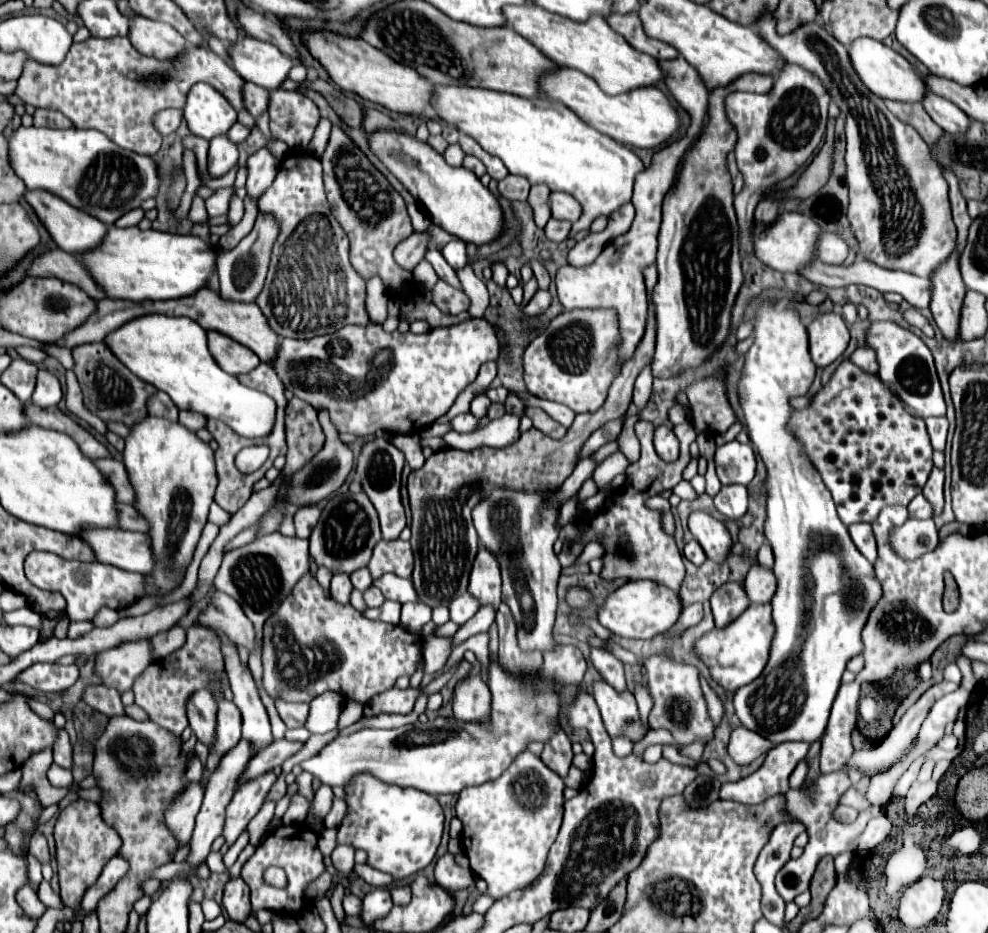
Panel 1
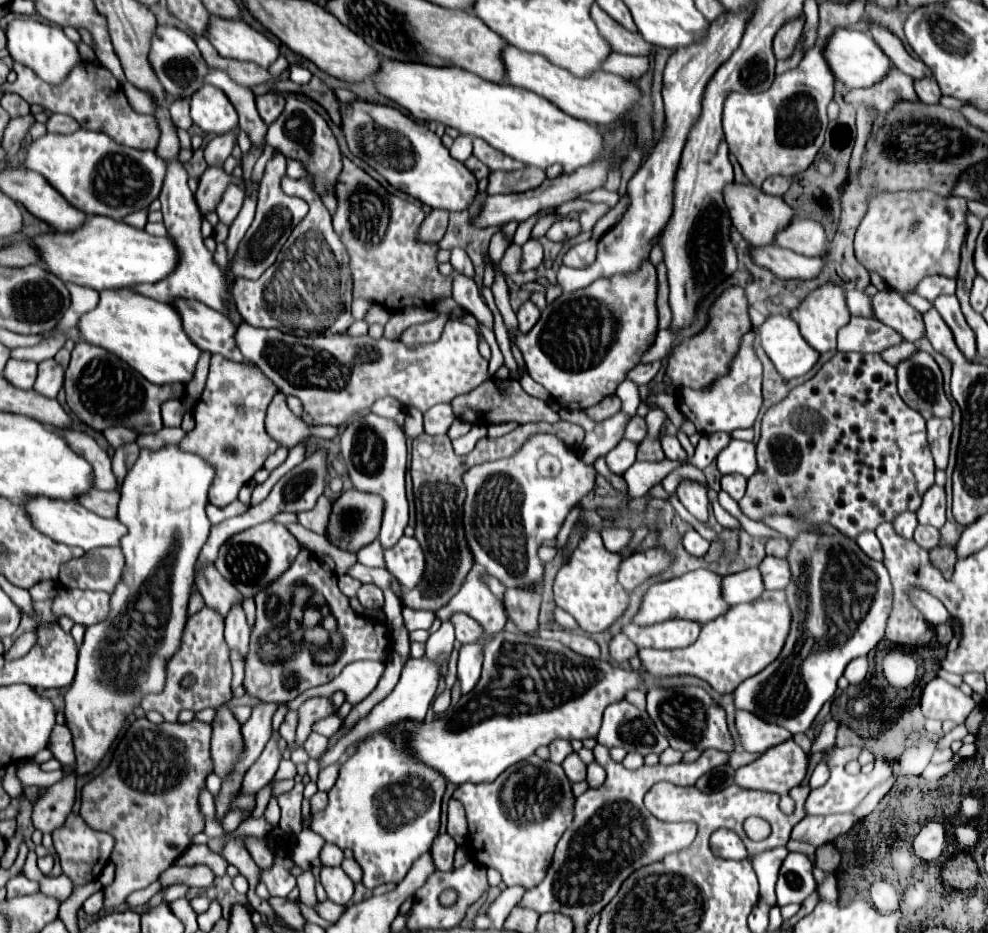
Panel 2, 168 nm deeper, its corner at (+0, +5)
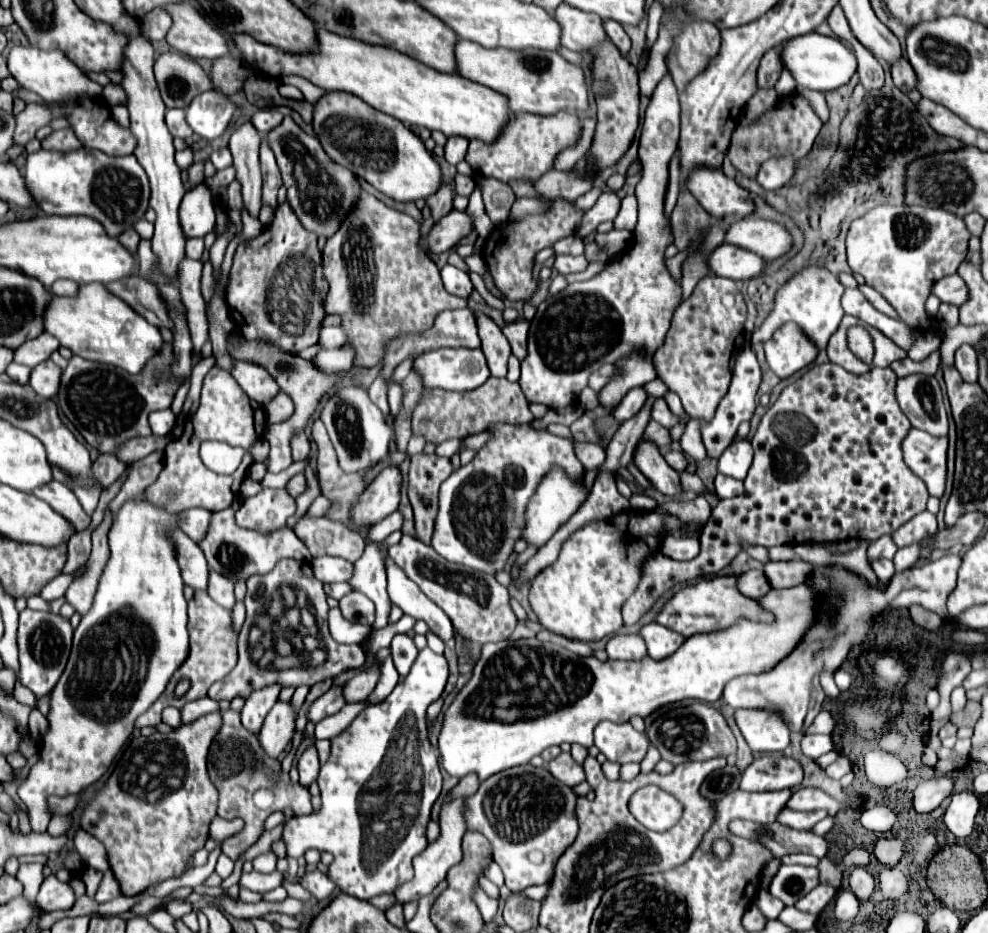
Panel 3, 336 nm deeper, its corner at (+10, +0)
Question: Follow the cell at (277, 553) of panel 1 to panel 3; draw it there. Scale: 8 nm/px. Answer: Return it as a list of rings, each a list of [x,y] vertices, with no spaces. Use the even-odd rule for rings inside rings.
[[[231,507],[213,513],[209,531],[205,535],[205,539],[201,541],[201,549],[207,557],[209,567],[215,573],[221,573],[223,577],[229,577],[233,583],[237,583],[239,579],[247,581],[251,575],[263,575],[275,569],[279,559],[297,559],[301,562],[311,562],[312,556],[309,549],[293,533],[293,529],[285,527],[285,529],[275,529],[271,535],[265,535],[261,531],[249,531],[249,529],[241,529],[235,525],[233,521],[235,512]]]

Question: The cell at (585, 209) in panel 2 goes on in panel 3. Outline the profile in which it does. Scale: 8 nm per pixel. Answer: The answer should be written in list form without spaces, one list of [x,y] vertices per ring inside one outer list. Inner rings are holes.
[[[601,193],[597,203],[583,215],[579,229],[577,229],[577,235],[587,237],[587,235],[595,233],[599,223],[613,221],[617,211],[619,211],[619,203],[621,203],[621,199],[615,193]]]

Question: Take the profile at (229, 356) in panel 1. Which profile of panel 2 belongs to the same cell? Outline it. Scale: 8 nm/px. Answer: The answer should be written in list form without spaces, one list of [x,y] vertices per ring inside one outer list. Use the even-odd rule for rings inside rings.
[[[175,298],[173,306],[181,318],[185,334],[189,336],[189,340],[193,340],[195,346],[199,346],[201,350],[209,350],[211,354],[221,354],[227,360],[243,362],[239,348],[235,348],[235,330],[237,328],[231,326],[231,322],[221,312],[213,312],[213,308],[207,308],[205,304],[199,304],[199,302],[189,300],[189,298]]]

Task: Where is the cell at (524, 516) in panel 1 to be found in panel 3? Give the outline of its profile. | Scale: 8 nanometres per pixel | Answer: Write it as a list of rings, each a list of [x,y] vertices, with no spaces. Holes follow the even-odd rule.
[[[497,423],[489,427],[495,431],[493,439],[487,441],[475,455],[475,459],[449,475],[443,481],[439,491],[439,515],[435,521],[435,533],[431,547],[451,563],[461,563],[471,569],[497,575],[505,571],[505,565],[513,553],[515,543],[521,539],[521,529],[525,529],[525,509],[529,497],[537,491],[537,485],[545,479],[553,467],[559,467],[567,473],[571,481],[581,481],[585,469],[577,461],[573,443],[569,439],[551,435],[549,431],[535,431],[531,425],[505,425]]]

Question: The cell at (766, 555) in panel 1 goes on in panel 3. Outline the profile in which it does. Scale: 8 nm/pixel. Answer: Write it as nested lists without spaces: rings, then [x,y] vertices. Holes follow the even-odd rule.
[[[787,545],[769,549],[769,561],[791,561],[791,559],[793,559],[793,551]]]

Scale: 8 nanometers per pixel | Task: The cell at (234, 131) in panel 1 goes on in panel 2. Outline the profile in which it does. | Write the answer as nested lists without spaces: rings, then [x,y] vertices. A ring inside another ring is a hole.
[[[231,132],[215,136],[205,146],[205,162],[207,162],[207,166],[223,166],[223,162],[227,160],[227,156],[233,150],[233,142],[235,142],[235,138],[233,138]]]

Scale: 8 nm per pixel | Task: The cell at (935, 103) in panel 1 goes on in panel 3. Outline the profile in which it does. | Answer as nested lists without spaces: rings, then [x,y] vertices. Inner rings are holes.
[[[899,59],[899,61],[893,65],[891,77],[893,77],[893,83],[895,83],[903,93],[909,93],[911,89],[917,87],[917,75],[913,73],[913,67],[909,65],[907,59]]]

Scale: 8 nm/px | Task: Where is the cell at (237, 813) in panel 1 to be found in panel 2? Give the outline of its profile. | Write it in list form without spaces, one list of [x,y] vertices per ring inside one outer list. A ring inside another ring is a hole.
[[[273,732],[271,740],[267,742],[265,750],[261,752],[259,760],[245,772],[245,778],[243,778],[243,792],[249,792],[249,794],[255,794],[259,792],[263,786],[267,786],[277,768],[279,768],[279,760],[281,760],[281,752],[279,752],[279,732]]]

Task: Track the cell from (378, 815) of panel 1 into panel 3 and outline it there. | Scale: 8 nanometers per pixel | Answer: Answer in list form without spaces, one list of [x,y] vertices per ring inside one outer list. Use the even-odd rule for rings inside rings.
[[[429,647],[421,649],[409,675],[405,679],[401,679],[401,683],[397,683],[397,687],[393,689],[393,693],[379,705],[373,705],[373,707],[367,707],[363,709],[355,721],[337,737],[331,739],[331,757],[329,761],[321,767],[321,773],[319,773],[319,791],[321,791],[321,809],[319,811],[313,811],[311,815],[305,815],[305,817],[293,817],[285,823],[285,831],[283,831],[283,841],[287,843],[287,857],[295,857],[299,859],[307,849],[319,849],[319,851],[329,851],[335,859],[333,863],[329,865],[329,877],[337,883],[337,887],[347,893],[347,895],[353,895],[357,899],[371,899],[375,895],[381,895],[381,893],[393,893],[397,885],[401,885],[403,881],[409,881],[413,877],[413,867],[411,867],[411,859],[415,855],[419,855],[425,847],[427,847],[427,839],[425,839],[425,831],[427,831],[427,823],[429,823],[429,813],[431,813],[431,807],[435,803],[435,799],[439,797],[441,793],[441,771],[439,771],[439,763],[437,763],[437,751],[435,747],[429,743],[429,737],[427,737],[427,721],[425,721],[425,711],[427,707],[441,697],[443,689],[445,689],[445,683],[447,683],[447,661],[443,655],[437,655],[433,653]]]

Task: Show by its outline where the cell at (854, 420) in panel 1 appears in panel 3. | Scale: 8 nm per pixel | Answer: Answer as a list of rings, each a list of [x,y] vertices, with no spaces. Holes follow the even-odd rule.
[[[829,361],[811,367],[801,379],[787,385],[779,399],[761,417],[751,439],[755,457],[745,477],[745,495],[721,499],[717,507],[713,507],[703,535],[699,537],[701,553],[695,559],[675,561],[657,551],[643,561],[637,591],[633,591],[623,605],[625,625],[639,621],[653,601],[675,583],[719,573],[741,551],[741,539],[763,547],[785,543],[839,543],[849,537],[875,541],[921,513],[929,493],[925,483],[903,461],[901,439],[909,433],[911,423],[895,401],[895,381],[897,375],[889,367],[873,367],[869,373],[855,375]]]

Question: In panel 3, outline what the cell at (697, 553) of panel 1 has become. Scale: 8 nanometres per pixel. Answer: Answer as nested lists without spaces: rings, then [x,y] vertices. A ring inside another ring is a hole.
[[[665,537],[661,541],[661,553],[671,557],[671,559],[677,559],[677,561],[687,561],[687,559],[693,559],[697,557],[699,553],[699,541],[697,539],[677,539],[677,537]]]

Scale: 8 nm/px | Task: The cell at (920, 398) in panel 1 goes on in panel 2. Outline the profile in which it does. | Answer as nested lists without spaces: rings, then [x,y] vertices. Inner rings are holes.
[[[917,352],[909,360],[897,366],[899,394],[903,402],[917,410],[923,418],[951,418],[951,402],[943,390],[943,374],[937,362],[925,354]]]

